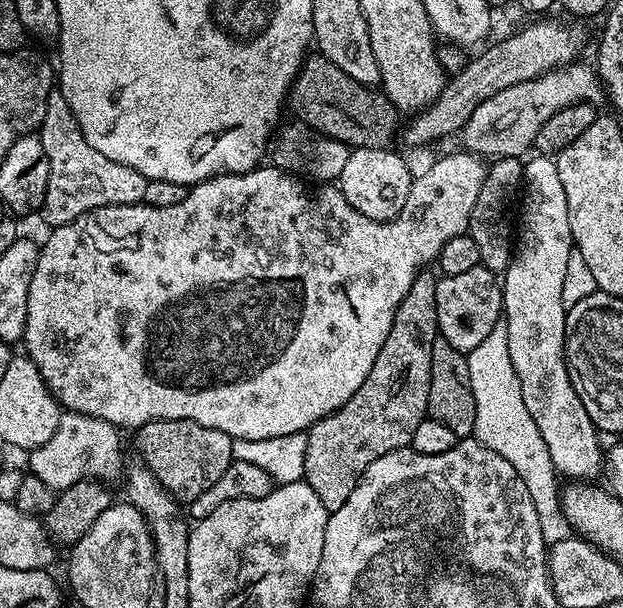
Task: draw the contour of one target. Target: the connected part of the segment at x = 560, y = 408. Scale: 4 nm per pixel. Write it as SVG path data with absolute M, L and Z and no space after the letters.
M541 153L530 156L524 162L521 189L511 263L501 275L502 318L507 324L509 358L513 361L517 381L521 381L521 398L525 401L525 409L529 409L533 425L537 425L545 446L549 448L549 457L553 457L556 472L563 477L568 475L566 478L571 481L595 481L598 480L595 479L598 475L600 478L605 467L605 452L598 443L600 432L593 425L589 413L585 413L585 405L581 405L581 397L577 397L577 389L573 389L573 381L569 381L567 358L563 355L563 346L567 344L569 308L562 303L562 291L565 289L566 265L574 250L574 243L572 229L569 227L565 189L557 174L554 158Z

